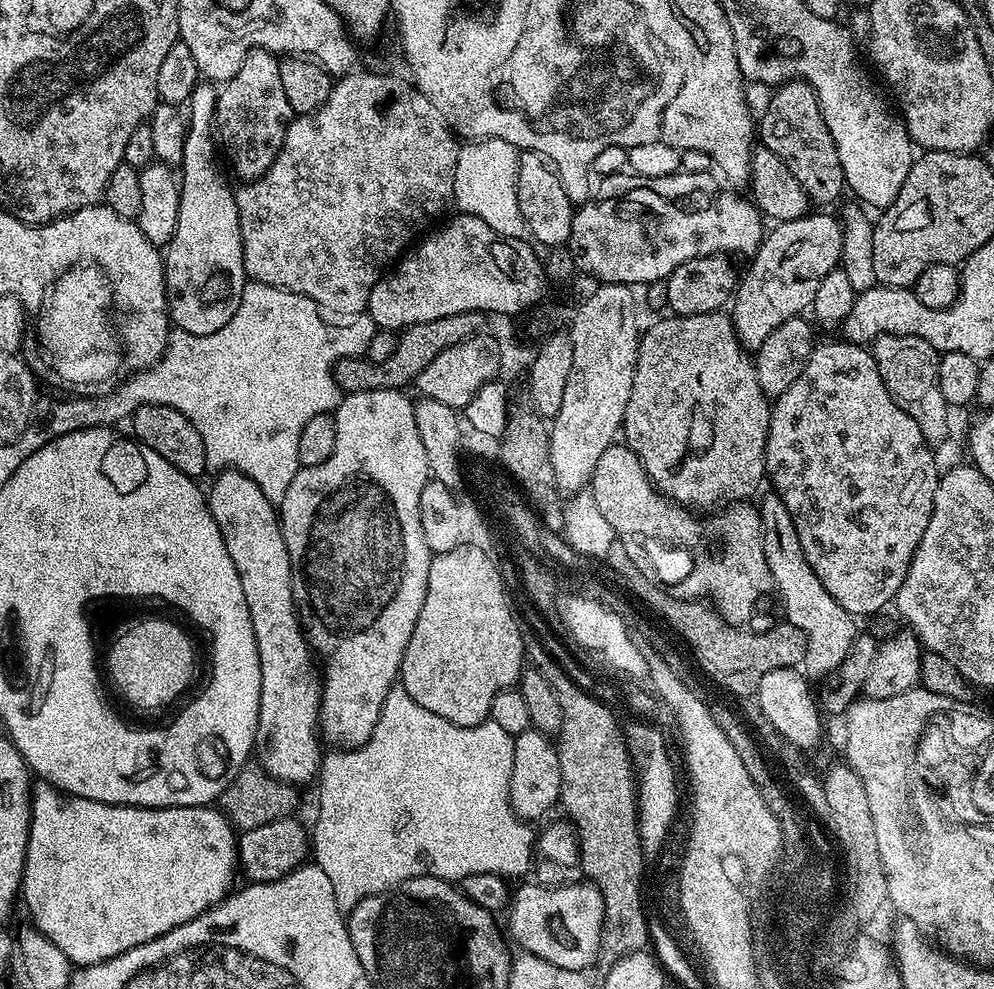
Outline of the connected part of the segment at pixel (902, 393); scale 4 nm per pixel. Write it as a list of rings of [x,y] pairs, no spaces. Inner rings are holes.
[[[906,334],[880,336],[872,341],[870,351],[878,366],[878,374],[882,374],[882,382],[886,382],[886,390],[890,390],[890,398],[894,398],[894,402],[902,406],[914,422],[918,422],[929,444],[939,446],[948,436],[950,412],[950,406],[946,398],[942,398],[942,390],[938,386],[941,353],[936,352],[930,342],[922,342],[922,338]]]

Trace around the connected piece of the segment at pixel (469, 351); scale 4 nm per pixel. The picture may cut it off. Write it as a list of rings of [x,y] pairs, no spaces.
[[[477,334],[466,338],[466,342],[458,342],[458,346],[450,346],[450,350],[442,350],[422,374],[414,382],[414,388],[420,396],[434,398],[434,402],[443,402],[445,406],[462,410],[478,394],[482,386],[500,376],[499,358],[495,339],[489,334]]]

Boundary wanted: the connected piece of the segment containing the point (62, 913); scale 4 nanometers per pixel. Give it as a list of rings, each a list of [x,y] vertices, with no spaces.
[[[37,783],[32,789],[32,821],[28,835],[28,857],[24,863],[24,882],[22,885],[22,904],[28,907],[28,916],[31,927],[46,937],[73,966],[97,964],[106,962],[134,946],[142,946],[196,916],[201,916],[208,908],[220,903],[225,896],[233,891],[232,875],[238,872],[236,859],[236,842],[238,836],[234,825],[223,811],[216,806],[201,806],[198,808],[138,808],[123,804],[103,804],[87,800],[81,796],[66,798],[60,789],[51,784]]]

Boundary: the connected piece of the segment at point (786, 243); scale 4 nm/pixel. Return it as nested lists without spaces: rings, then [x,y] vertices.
[[[809,214],[793,220],[782,220],[773,223],[767,229],[764,241],[755,256],[751,257],[749,266],[739,277],[736,291],[730,301],[730,315],[736,336],[745,350],[755,350],[770,338],[770,334],[782,322],[807,313],[814,302],[814,294],[818,294],[818,284],[830,270],[838,267],[840,262],[840,233],[842,224],[832,216],[815,216]]]

